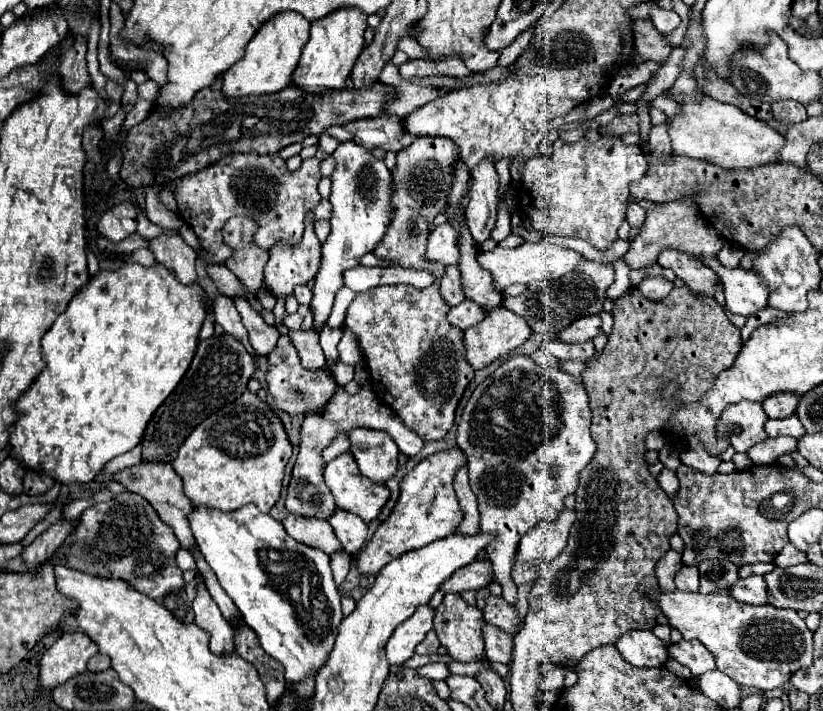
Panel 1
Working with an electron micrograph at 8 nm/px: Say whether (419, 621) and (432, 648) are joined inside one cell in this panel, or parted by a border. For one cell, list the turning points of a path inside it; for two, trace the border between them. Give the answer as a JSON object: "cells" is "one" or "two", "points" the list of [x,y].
{"cells":"two","points":[[415,653],[415,649],[418,647],[418,644],[420,644],[420,642],[424,640],[426,634],[428,634],[430,630],[433,630]]}

